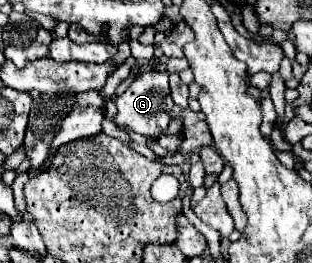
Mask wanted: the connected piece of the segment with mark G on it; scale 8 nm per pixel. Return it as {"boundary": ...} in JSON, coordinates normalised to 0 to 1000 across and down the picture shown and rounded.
{"boundary":[[[465,274],[433,297],[433,312],[375,365],[375,433],[362,441],[362,464],[388,487],[413,487],[439,510],[510,525],[535,494],[548,464],[548,418],[554,418],[554,380],[542,350],[542,274]]]}

